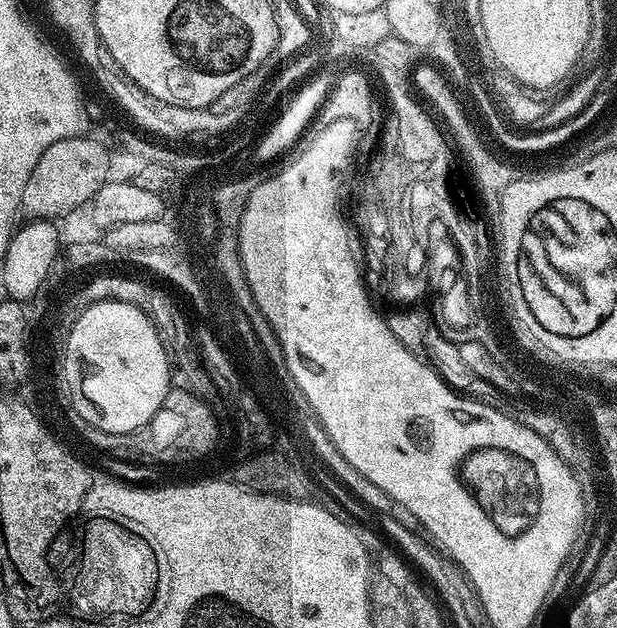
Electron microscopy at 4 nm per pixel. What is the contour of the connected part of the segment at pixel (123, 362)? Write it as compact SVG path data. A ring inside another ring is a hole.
M115 300L85 305L65 340L63 371L74 411L106 433L133 434L141 429L158 412L171 383L160 330L137 306Z

